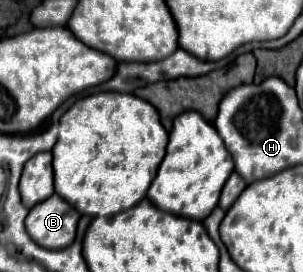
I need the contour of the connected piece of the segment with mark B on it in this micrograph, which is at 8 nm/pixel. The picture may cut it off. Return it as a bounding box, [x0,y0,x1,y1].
[25,195,81,249]

